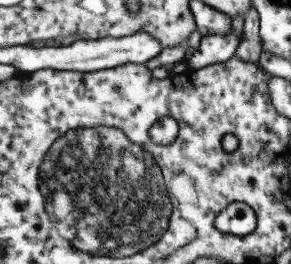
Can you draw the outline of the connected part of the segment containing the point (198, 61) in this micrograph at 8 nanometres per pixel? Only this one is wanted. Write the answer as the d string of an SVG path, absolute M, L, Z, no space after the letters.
M235 16L231 19L232 30L228 36L202 36L194 58L195 69L208 65L223 63L234 57L234 51L240 43L240 33L243 33L244 17Z

